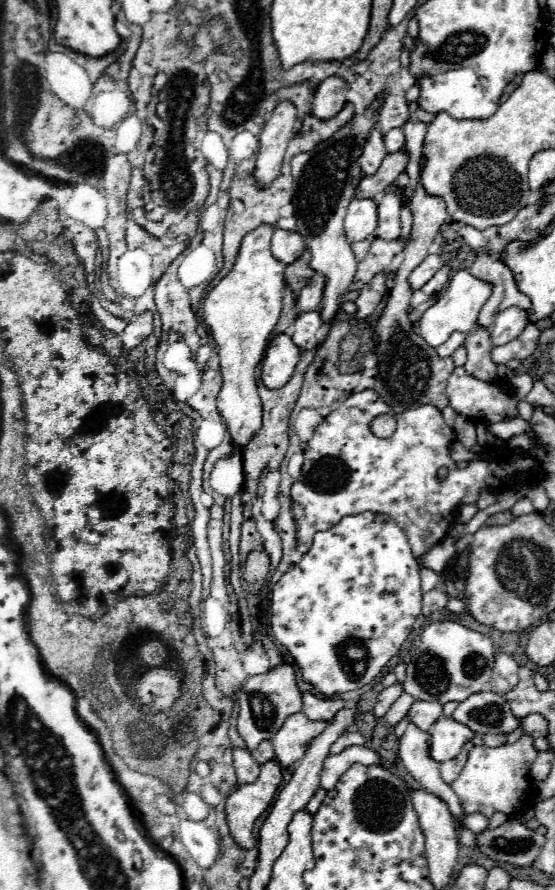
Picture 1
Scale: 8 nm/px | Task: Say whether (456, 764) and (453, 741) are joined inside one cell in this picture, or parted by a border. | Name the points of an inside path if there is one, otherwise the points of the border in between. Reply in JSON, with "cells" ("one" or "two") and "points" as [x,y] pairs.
{"cells":"two","points":[[440,763],[452,760],[452,758],[456,758],[456,756],[460,754],[462,746],[464,746],[466,742],[470,741]]}

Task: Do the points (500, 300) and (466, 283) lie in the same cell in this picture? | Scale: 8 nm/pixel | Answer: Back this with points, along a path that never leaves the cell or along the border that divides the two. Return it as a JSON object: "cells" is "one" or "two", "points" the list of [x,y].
{"cells":"two","points":[[469,270],[472,276],[475,276],[478,280],[483,280],[492,285],[492,295],[482,306],[477,319],[477,325]]}

